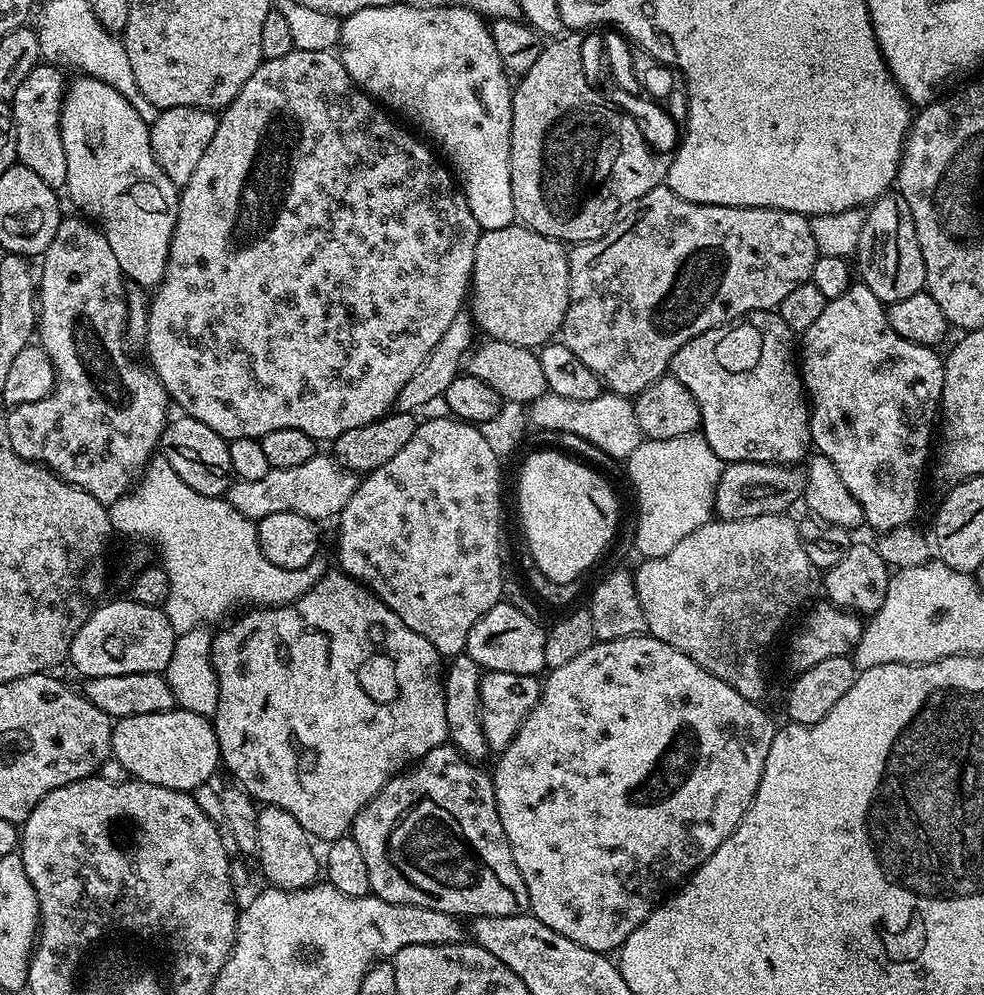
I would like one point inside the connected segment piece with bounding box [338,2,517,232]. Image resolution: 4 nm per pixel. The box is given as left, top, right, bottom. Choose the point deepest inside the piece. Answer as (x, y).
(436, 65)

